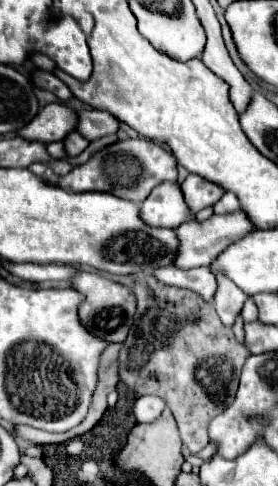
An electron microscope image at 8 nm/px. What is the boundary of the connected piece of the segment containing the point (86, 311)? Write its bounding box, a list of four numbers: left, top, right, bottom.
[70,273,136,343]

